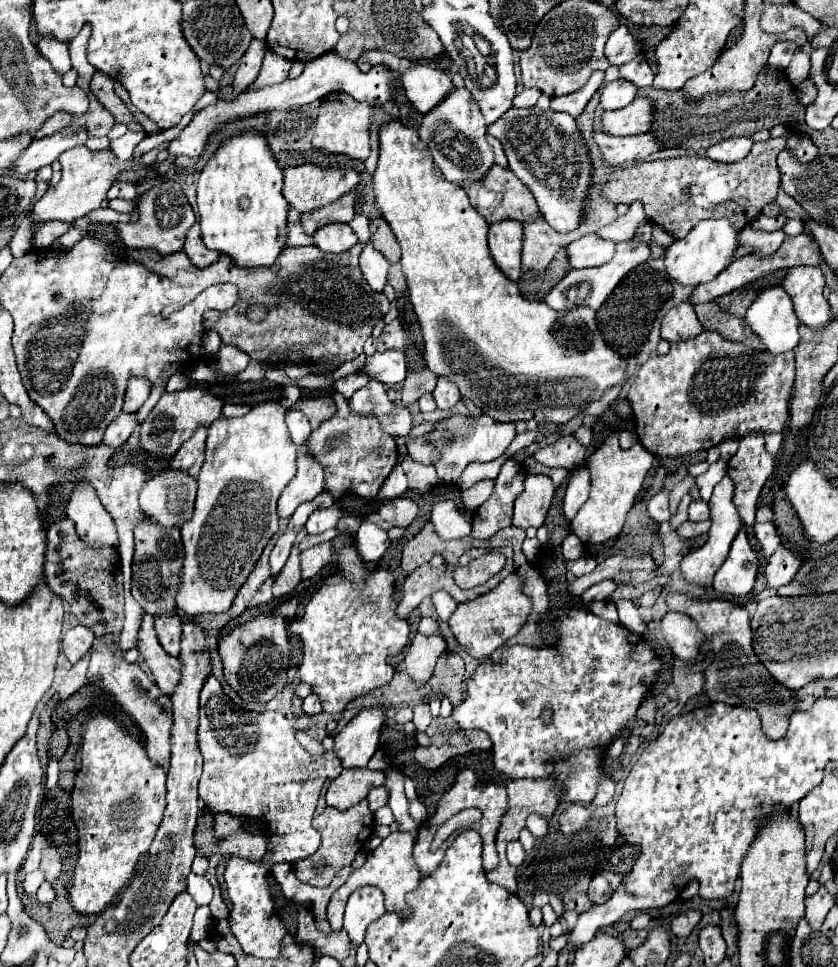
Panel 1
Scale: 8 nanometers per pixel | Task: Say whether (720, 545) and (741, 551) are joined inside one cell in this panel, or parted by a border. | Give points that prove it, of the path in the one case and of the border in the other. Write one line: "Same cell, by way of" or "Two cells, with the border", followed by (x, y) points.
Two cells, with the border (711, 589), (718, 569), (728, 558), (732, 543), (735, 541), (738, 533), (745, 528)

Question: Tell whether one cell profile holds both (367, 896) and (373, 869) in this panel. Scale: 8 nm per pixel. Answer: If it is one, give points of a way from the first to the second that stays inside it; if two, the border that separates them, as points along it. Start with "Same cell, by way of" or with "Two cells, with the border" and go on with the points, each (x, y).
Two cells, with the border (343, 928), (343, 918), (348, 899), (352, 896), (352, 893), (355, 893), (362, 887), (372, 886), (380, 889), (384, 896), (387, 912)

